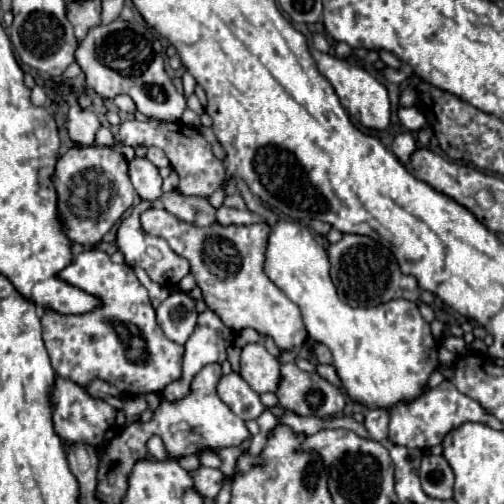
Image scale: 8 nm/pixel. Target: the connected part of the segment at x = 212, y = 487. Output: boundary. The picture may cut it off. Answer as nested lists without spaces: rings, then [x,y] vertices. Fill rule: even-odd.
[[[200,466],[198,470],[190,472],[194,480],[194,488],[202,498],[216,498],[222,486],[222,472],[218,468],[206,468]]]

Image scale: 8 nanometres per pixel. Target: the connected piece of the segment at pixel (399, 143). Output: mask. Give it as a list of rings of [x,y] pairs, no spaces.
[[[402,132],[392,142],[392,152],[398,156],[402,164],[410,162],[410,154],[416,150],[416,138],[412,132]]]

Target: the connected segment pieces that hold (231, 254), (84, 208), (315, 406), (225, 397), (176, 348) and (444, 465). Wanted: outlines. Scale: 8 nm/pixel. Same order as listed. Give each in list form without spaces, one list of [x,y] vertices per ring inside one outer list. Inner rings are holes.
[[[148,208],[142,212],[140,222],[148,234],[164,238],[178,256],[190,262],[190,272],[202,290],[208,310],[218,314],[224,326],[234,332],[254,328],[260,334],[272,336],[280,350],[300,348],[304,344],[308,332],[302,324],[300,308],[264,274],[264,254],[272,230],[266,222],[250,224],[248,228],[214,222],[200,228],[160,208]]]
[[[74,146],[64,156],[58,158],[52,184],[58,194],[58,212],[62,220],[64,234],[70,242],[84,246],[94,246],[102,236],[120,222],[122,214],[134,202],[134,186],[128,178],[128,162],[122,152],[110,146]],[[96,194],[112,194],[108,206],[96,216]]]
[[[280,362],[280,384],[276,388],[276,396],[280,406],[292,410],[298,416],[320,416],[330,418],[344,410],[344,394],[340,388],[318,376],[316,372],[304,372],[294,362]]]
[[[224,374],[216,386],[220,400],[242,420],[256,420],[264,412],[260,396],[240,378],[240,374]]]
[[[86,250],[58,272],[58,278],[100,300],[100,304],[84,314],[60,314],[46,308],[42,314],[44,346],[50,354],[58,376],[80,386],[88,386],[100,378],[118,388],[124,396],[162,392],[182,374],[184,346],[168,340],[156,324],[156,312],[150,306],[148,290],[138,282],[134,270],[126,264],[110,262],[102,250]]]
[[[426,454],[422,458],[422,466],[420,466],[420,482],[422,482],[422,490],[432,496],[432,498],[440,498],[440,500],[450,500],[452,498],[452,486],[454,486],[454,474],[450,464],[446,462],[444,456],[434,456],[434,454]]]

